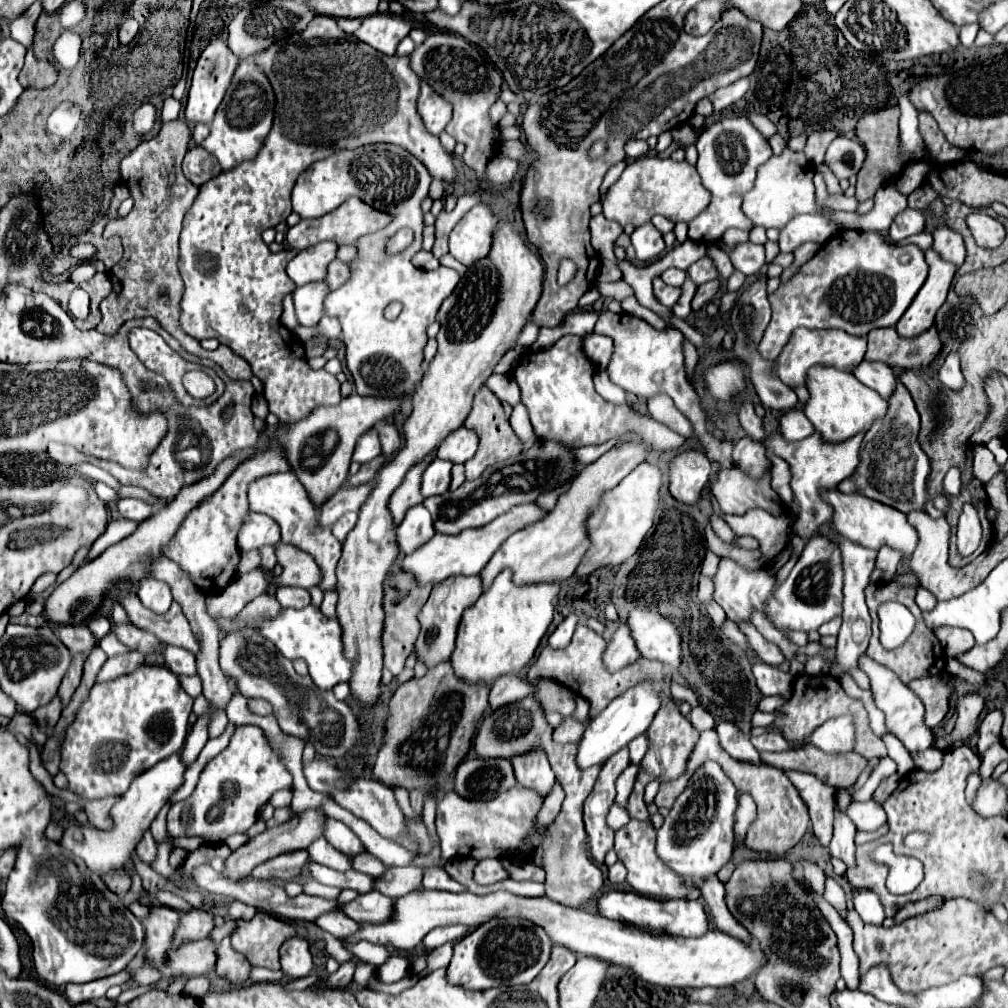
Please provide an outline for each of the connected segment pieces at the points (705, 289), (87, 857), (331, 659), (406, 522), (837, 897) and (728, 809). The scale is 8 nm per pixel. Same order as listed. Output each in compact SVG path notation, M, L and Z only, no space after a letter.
M711 280L711 282L707 282L707 284L701 284L701 286L697 288L697 292L695 292L693 302L691 302L691 310L697 312L705 302L709 302L709 300L717 294L719 286L721 286L719 280Z
M171 754L167 760L161 760L159 764L155 764L155 768L149 768L147 772L143 772L143 776L137 776L131 782L131 788L119 798L119 802L111 810L111 816L115 818L115 828L111 832L103 832L89 824L85 824L85 826L73 824L63 832L63 838L59 844L65 850L79 856L87 864L87 868L91 868L97 874L103 874L109 870L121 870L125 866L125 862L131 858L141 834L151 826L153 818L159 814L163 804L183 784L185 768L187 766L179 754Z
M313 604L301 608L301 610L291 610L291 608L281 608L281 612L273 618L257 618L257 620L243 620L239 616L225 618L225 616L213 616L217 628L221 634L233 634L241 632L245 638L251 638L255 632L261 634L265 640L273 642L275 648L287 658L287 660L305 660L309 666L309 674L317 688L321 690L331 690L339 682L347 682L353 674L353 664L345 656L343 640L341 640L341 626L337 618L327 618L321 614L319 608Z
M417 504L405 512L399 524L399 546L403 552L413 552L419 544L425 544L435 536L431 514L423 504Z
M825 874L825 892L823 892L823 898L837 908L837 912L841 914L841 918L845 918L845 892L839 886L839 882L833 876L829 876L829 874Z
M709 760L697 768L687 788L677 796L669 816L657 830L657 852L677 874L703 880L717 874L731 858L735 846L735 810L737 810L737 788L723 768Z

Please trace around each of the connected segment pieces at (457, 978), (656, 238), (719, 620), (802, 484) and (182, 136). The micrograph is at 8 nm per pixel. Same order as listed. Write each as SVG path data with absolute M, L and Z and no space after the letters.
M515 916L493 918L477 926L455 946L451 964L447 968L447 978L467 990L487 990L503 984L527 984L549 962L551 948L553 940L541 926Z
M651 222L635 228L635 232L631 234L631 244L633 244L635 252L637 252L637 260L641 260L641 262L655 260L665 250L663 236L653 228Z
M711 602L711 604L707 604L707 612L709 612L713 624L717 628L723 628L723 624L725 624L725 612L723 612L723 608L719 608L717 602Z
M817 432L813 436L809 436L807 440L799 440L795 444L787 444L781 434L771 434L769 440L765 440L765 446L769 446L773 450L773 454L781 456L791 466L791 474L793 474L791 488L793 488L793 496L801 508L793 528L801 538L807 540L819 526L823 526L825 522L831 520L833 508L823 500L821 490L835 490L845 478L853 476L853 472L859 466L861 440L863 440L863 436L855 436L855 438L847 440L847 444L823 444L823 440L819 440Z
M173 120L163 124L161 132L141 142L127 158L121 160L121 182L129 188L135 206L125 218L113 220L105 234L113 236L119 234L123 240L123 258L109 270L109 280L113 282L111 296L107 296L100 303L102 320L96 330L112 336L127 321L127 318L139 318L139 316L153 316L159 320L159 324L179 340L179 344L199 356L207 358L207 352L199 346L197 340L191 340L181 328L179 328L179 296L183 292L183 280L177 270L179 260L179 232L181 222L187 210L191 208L199 188L193 186L185 174L181 172L181 162L187 152L187 144L191 140L191 130L185 120Z

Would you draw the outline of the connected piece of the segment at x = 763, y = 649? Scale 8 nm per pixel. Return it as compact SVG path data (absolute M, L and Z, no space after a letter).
M747 624L747 628L741 628L741 632L745 632L745 636L749 638L749 644L753 646L753 650L757 652L757 656L765 664L769 664L769 666L781 666L785 662L785 656L781 654L779 646L773 644L773 642L767 642L763 638L763 634L753 624Z

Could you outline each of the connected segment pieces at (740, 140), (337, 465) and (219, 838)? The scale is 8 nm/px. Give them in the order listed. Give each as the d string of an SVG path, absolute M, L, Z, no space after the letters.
M735 116L735 118L723 118L717 124L705 128L703 134L697 138L695 146L699 150L697 170L701 174L703 186L711 192L711 202L697 218L689 222L689 238L703 244L715 244L723 238L723 234L729 228L751 232L753 224L743 214L741 200L743 200L743 194L753 188L759 166L773 156L769 142L751 124L749 118Z
M351 394L341 400L337 406L323 406L315 408L311 416L295 422L293 426L281 428L277 440L287 448L287 458L291 460L293 472L307 488L315 506L319 506L327 496L335 494L343 480L347 478L347 470L351 464L351 456L355 450L357 440L377 424L391 418L399 412L401 404L407 396L397 398L375 398L375 396L359 396Z
M237 726L229 746L201 772L195 792L187 800L171 806L167 814L167 834L171 838L207 836L211 844L223 842L229 834L247 832L255 824L259 808L269 802L271 794L291 786L291 774L279 762L263 730L257 726Z

